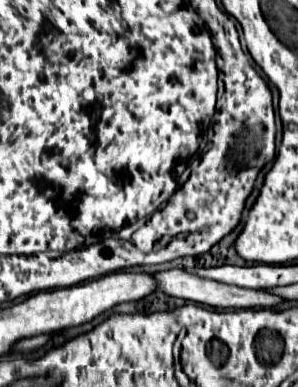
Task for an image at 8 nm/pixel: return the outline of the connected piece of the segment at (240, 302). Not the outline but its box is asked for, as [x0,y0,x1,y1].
[155,270,281,308]

